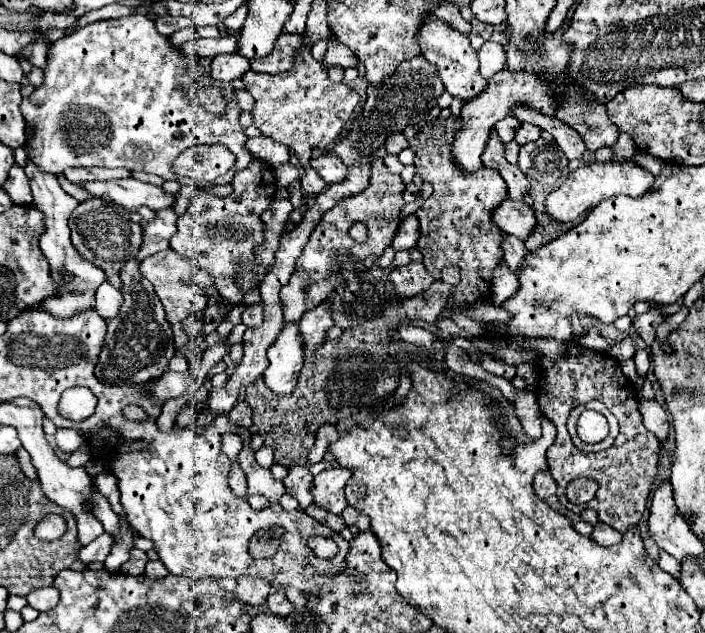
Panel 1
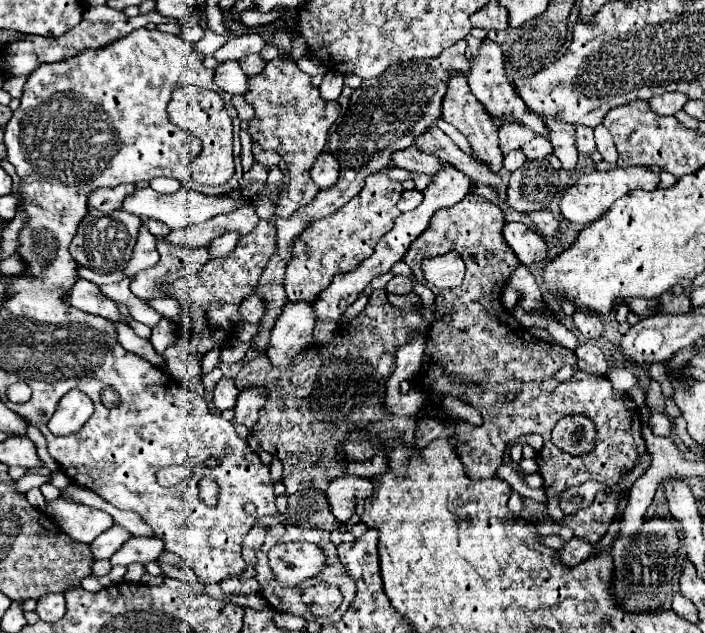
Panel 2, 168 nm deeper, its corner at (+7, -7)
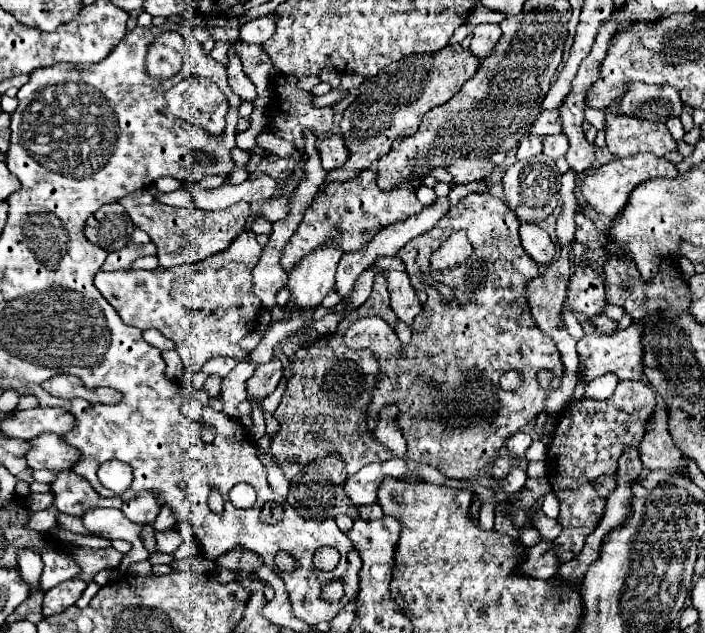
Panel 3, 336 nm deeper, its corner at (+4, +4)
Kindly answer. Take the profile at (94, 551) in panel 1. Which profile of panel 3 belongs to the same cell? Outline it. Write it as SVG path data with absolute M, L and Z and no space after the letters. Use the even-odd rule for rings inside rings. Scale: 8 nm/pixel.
M145 493L143 497L137 497L135 501L123 503L121 511L129 521L133 521L137 525L147 525L147 523L155 521L161 507L159 507L159 501L155 501L155 497L151 497L151 493Z

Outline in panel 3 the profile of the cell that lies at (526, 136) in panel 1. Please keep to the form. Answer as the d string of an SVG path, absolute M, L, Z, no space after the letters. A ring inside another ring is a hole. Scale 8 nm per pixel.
M563 133L543 137L543 153L549 155L551 159L563 157L567 153L567 147L569 147L569 143L567 143L567 137Z

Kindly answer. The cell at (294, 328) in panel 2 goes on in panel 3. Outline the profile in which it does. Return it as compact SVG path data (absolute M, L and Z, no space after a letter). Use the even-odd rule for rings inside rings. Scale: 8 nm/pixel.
M327 245L327 249L317 249L303 257L303 263L299 263L289 275L287 289L291 291L299 313L319 307L323 297L333 289L335 269L341 255L343 253L339 253L335 245Z

